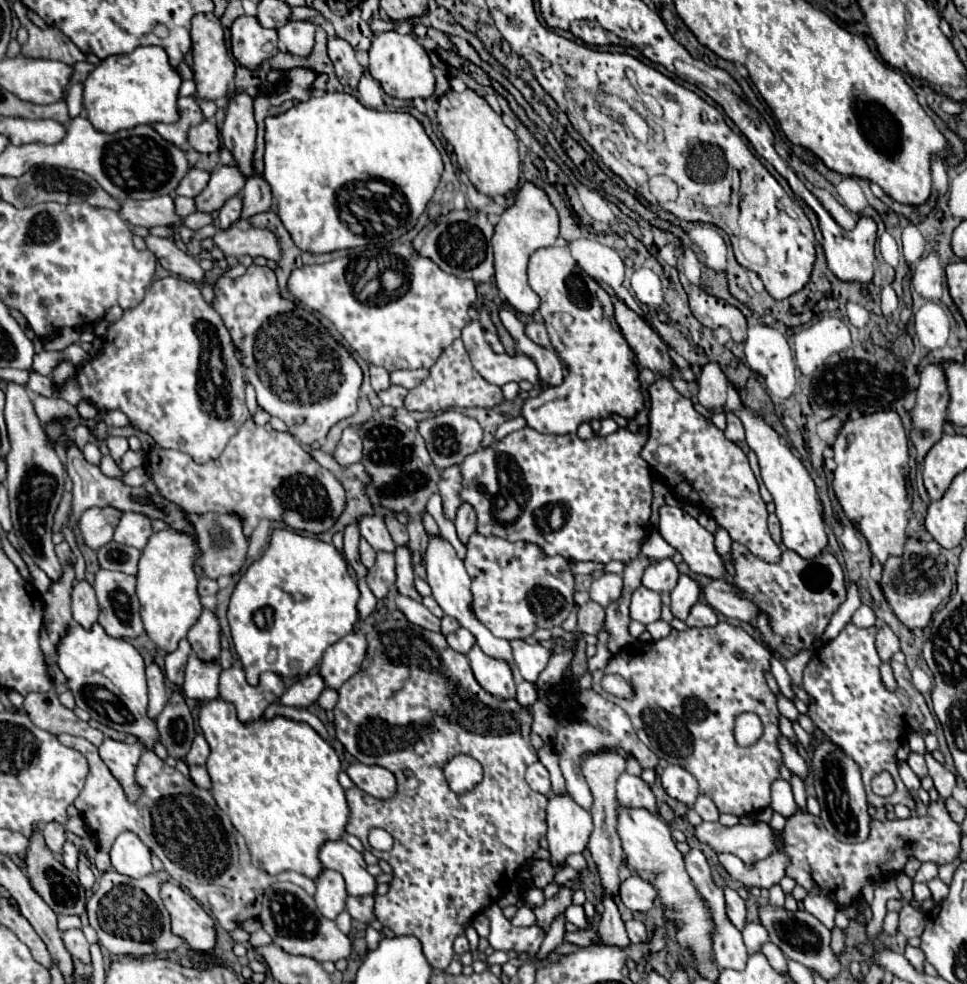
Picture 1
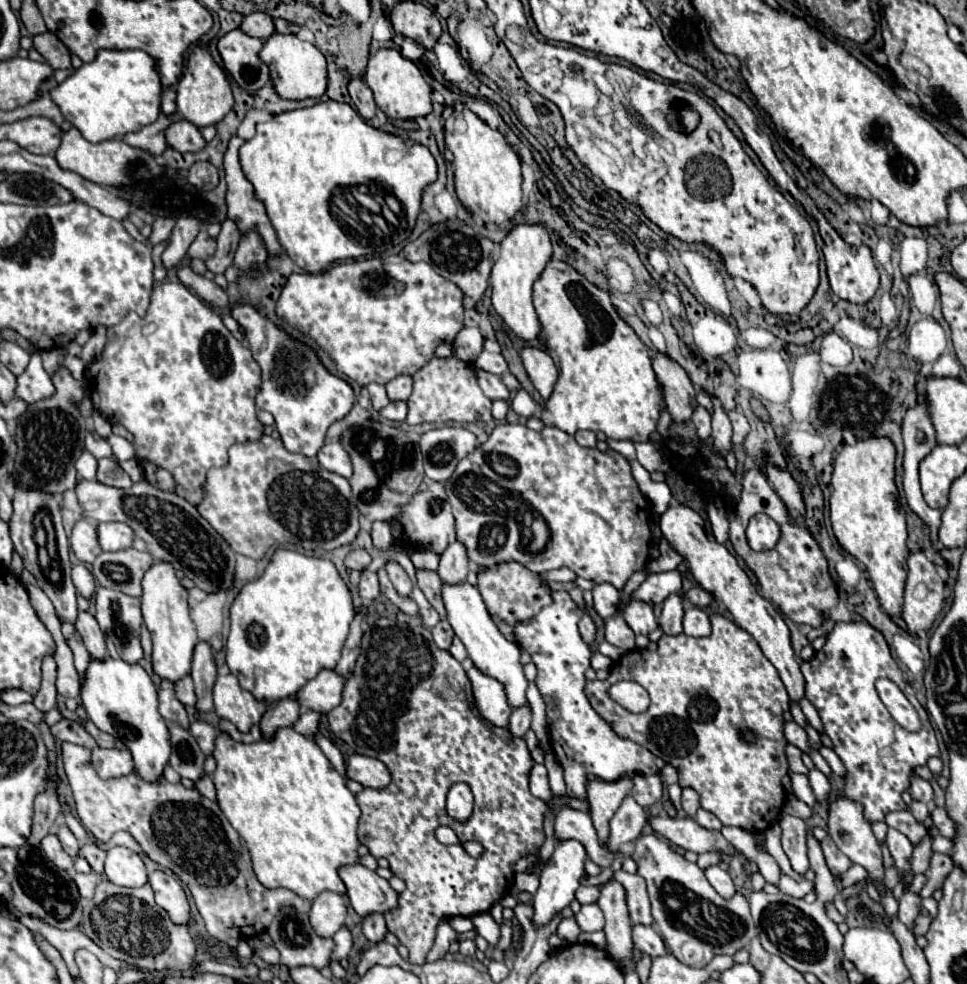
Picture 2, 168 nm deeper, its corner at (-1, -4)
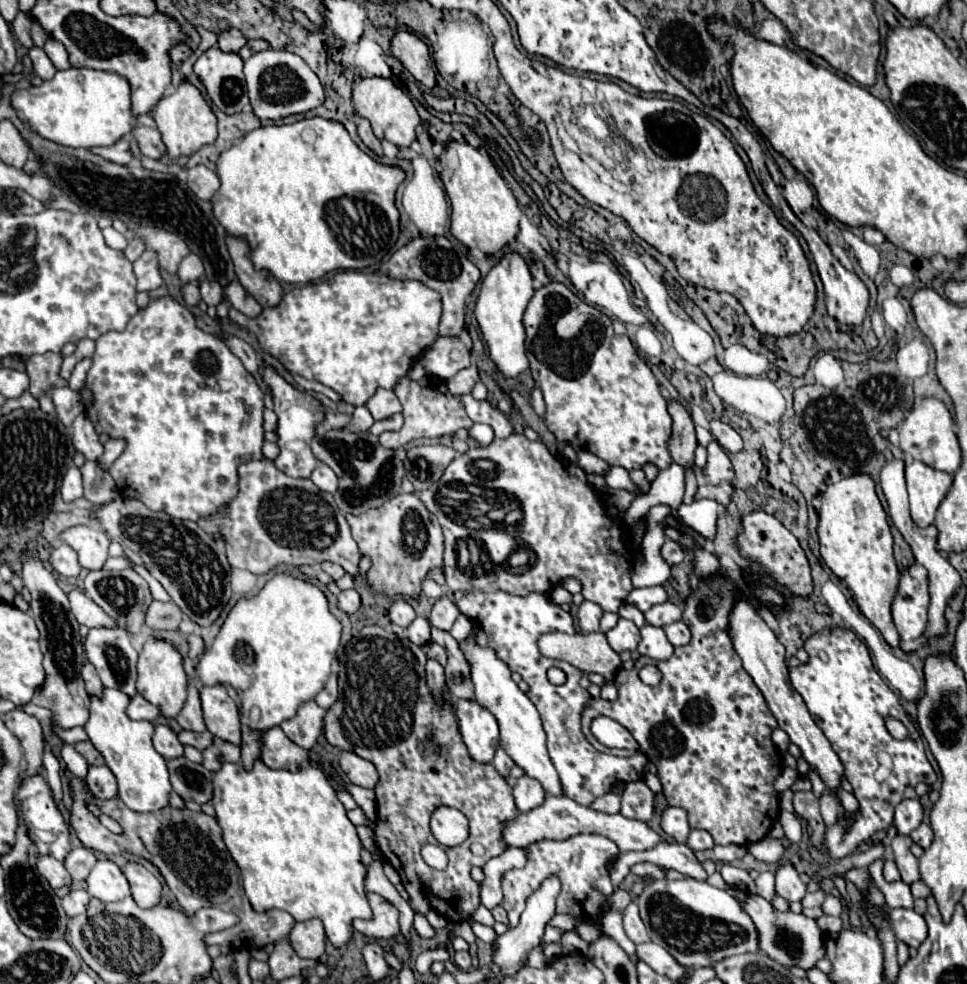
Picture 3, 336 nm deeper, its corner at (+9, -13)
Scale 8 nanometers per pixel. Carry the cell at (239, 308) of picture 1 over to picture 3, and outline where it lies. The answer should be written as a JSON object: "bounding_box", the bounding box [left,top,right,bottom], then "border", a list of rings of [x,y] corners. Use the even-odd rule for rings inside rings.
{"bounding_box":[262,364,328,478],"border":[[[262,364],[262,380],[266,380],[266,386],[270,390],[270,398],[274,402],[274,414],[278,416],[278,428],[276,428],[278,440],[276,440],[276,444],[280,448],[280,454],[274,460],[274,464],[276,464],[278,470],[282,470],[288,476],[308,478],[312,474],[312,470],[316,468],[316,464],[318,464],[318,460],[314,460],[314,452],[310,448],[312,438],[314,438],[314,430],[324,420],[328,408],[320,400],[316,400],[314,396],[310,396],[310,394],[294,388],[292,384],[288,384],[268,364]]]}

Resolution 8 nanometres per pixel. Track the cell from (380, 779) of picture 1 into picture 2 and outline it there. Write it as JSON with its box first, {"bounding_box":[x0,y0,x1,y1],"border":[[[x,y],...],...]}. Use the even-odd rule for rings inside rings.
{"bounding_box":[348,753,390,789],"border":[[[354,753],[348,759],[348,777],[362,783],[364,787],[372,787],[372,789],[384,789],[390,783],[390,771],[388,767],[374,757],[368,755],[358,755]]]}

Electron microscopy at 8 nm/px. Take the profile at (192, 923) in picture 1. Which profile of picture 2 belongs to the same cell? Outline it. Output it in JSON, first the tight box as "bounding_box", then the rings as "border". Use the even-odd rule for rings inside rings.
{"bounding_box":[148,871,192,925],"border":[[[152,871],[148,875],[148,883],[154,889],[156,903],[170,915],[170,919],[174,923],[184,923],[184,925],[192,923],[186,893],[184,893],[184,889],[176,877],[172,877],[166,871]]]}

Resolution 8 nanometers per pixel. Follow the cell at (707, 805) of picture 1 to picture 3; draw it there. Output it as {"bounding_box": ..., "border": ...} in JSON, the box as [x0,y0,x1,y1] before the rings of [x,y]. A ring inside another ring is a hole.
{"bounding_box":[686,830,714,850],"border":[[[690,830],[690,836],[688,836],[688,842],[686,842],[692,850],[704,850],[704,848],[712,848],[714,846],[714,840],[712,836],[706,832],[706,830]]]}

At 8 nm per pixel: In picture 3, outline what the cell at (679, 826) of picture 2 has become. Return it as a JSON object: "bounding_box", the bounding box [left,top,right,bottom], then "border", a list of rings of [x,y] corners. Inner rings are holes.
{"bounding_box":[502,796,664,852],"border":[[[546,796],[542,806],[520,814],[514,822],[508,822],[502,838],[508,846],[526,848],[526,844],[534,844],[542,838],[544,840],[564,840],[564,838],[570,838],[574,834],[584,834],[584,832],[596,832],[596,834],[608,836],[610,840],[616,842],[620,852],[644,852],[644,850],[656,848],[656,844],[660,844],[664,840],[646,822],[630,820],[630,818],[624,818],[622,814],[596,812],[592,808],[576,804],[574,800],[570,800],[566,796]]]}

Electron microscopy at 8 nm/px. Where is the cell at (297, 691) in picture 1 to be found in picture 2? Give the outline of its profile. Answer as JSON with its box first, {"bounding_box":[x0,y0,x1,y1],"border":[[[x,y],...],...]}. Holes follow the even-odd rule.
{"bounding_box":[260,697,300,741],"border":[[[288,697],[276,703],[276,707],[268,707],[266,713],[260,719],[260,731],[262,739],[270,741],[274,733],[282,727],[292,727],[300,715],[300,707],[296,707],[296,699]]]}

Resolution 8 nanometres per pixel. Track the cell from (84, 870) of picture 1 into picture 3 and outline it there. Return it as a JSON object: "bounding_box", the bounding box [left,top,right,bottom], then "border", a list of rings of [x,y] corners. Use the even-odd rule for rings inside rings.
{"bounding_box":[62,888,90,918],"border":[[[76,888],[76,890],[72,890],[70,894],[66,894],[66,896],[62,898],[62,906],[64,906],[66,914],[72,918],[72,916],[78,916],[78,914],[86,912],[88,900],[90,900],[88,892],[86,892],[84,888]]]}

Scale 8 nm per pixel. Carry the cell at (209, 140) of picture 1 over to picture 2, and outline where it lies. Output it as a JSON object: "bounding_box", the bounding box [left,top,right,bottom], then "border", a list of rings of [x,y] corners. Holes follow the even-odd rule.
{"bounding_box":[164,119,206,153],"border":[[[184,119],[172,121],[164,133],[166,133],[166,143],[174,151],[180,151],[180,153],[200,151],[206,145],[200,131],[196,131],[196,127],[192,127],[192,123],[188,123]]]}

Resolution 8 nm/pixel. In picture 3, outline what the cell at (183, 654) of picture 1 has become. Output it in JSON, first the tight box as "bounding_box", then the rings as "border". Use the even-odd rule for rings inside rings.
{"bounding_box":[154,724,184,758],"border":[[[158,724],[154,728],[154,748],[164,756],[164,758],[178,758],[184,754],[182,744],[178,742],[176,734],[172,732],[170,726]]]}

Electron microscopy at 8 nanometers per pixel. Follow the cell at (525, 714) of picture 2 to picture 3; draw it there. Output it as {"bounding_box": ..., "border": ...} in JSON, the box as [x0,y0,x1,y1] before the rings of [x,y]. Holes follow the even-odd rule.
{"bounding_box":[492,746,514,778],"border":[[[498,746],[498,752],[494,754],[492,764],[496,766],[496,770],[498,770],[504,778],[508,778],[508,776],[510,776],[510,768],[514,766],[514,760],[510,760],[510,756],[506,756],[506,750],[504,750],[502,746]]]}

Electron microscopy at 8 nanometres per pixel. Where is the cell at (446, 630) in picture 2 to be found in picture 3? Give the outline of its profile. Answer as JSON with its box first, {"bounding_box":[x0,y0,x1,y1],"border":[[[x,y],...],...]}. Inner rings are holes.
{"bounding_box":[426,658,444,696],"border":[[[428,658],[428,664],[426,664],[426,680],[428,680],[430,690],[436,696],[440,696],[440,690],[444,686],[444,668],[434,658]]]}

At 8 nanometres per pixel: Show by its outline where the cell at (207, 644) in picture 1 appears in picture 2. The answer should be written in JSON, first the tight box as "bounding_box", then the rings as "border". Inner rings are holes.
{"bounding_box":[192,643,216,713],"border":[[[198,643],[192,657],[192,681],[196,691],[196,709],[200,713],[212,711],[212,687],[216,681],[216,663],[212,647],[208,643]]]}

